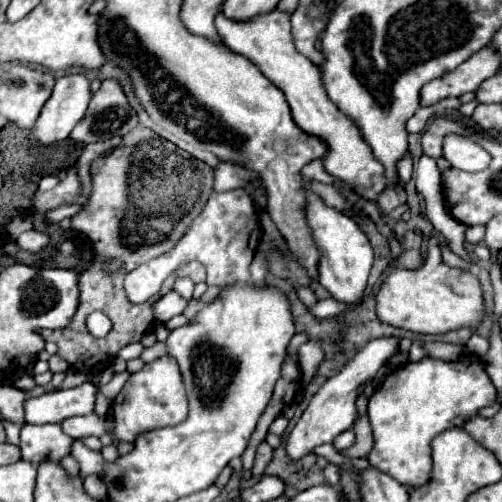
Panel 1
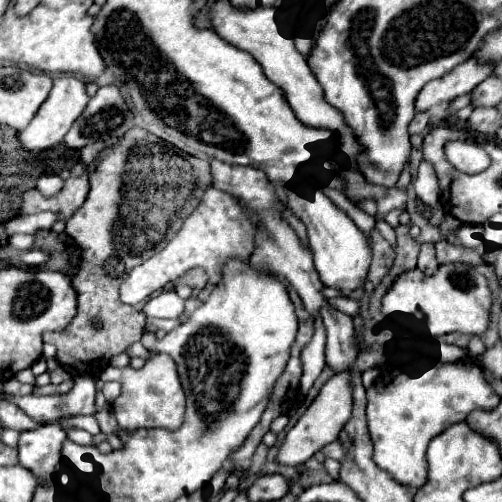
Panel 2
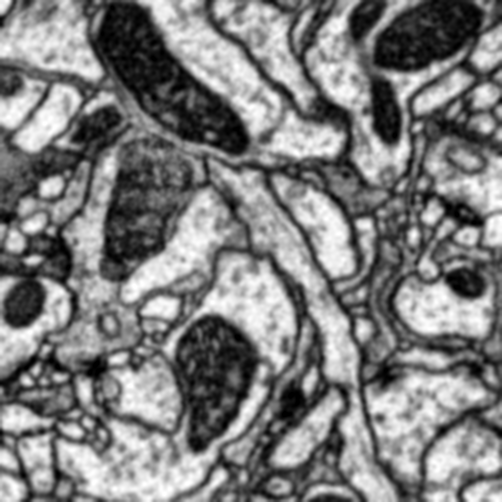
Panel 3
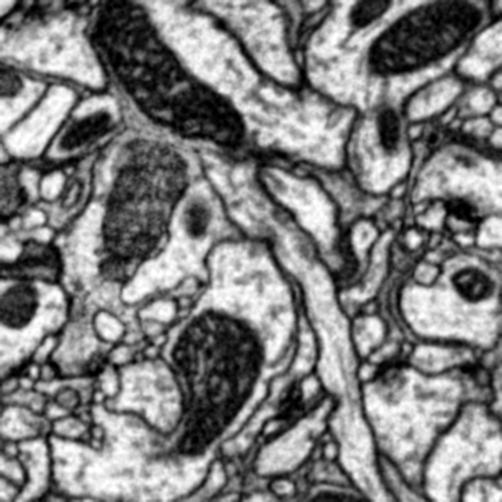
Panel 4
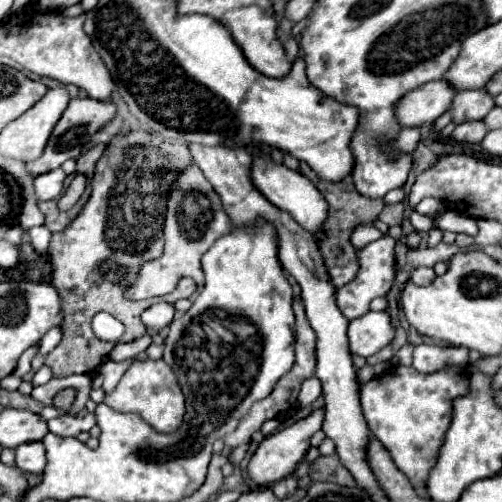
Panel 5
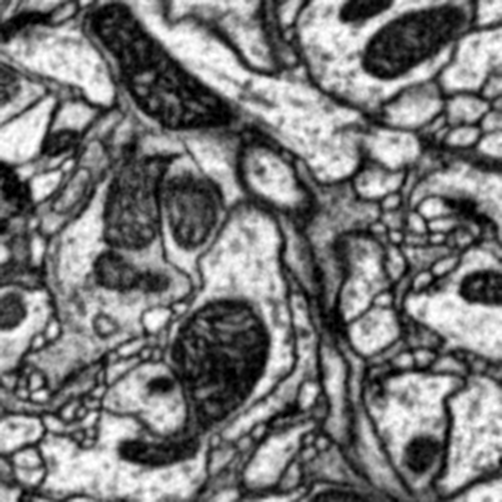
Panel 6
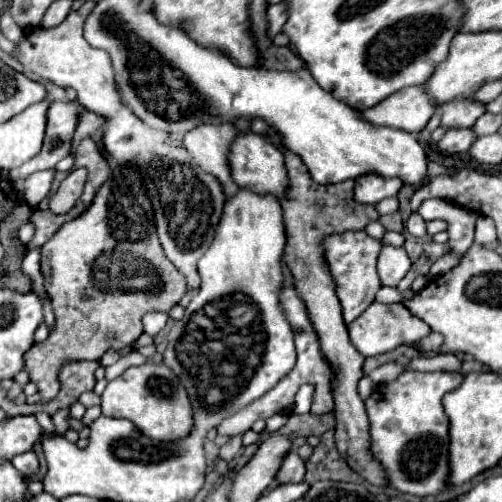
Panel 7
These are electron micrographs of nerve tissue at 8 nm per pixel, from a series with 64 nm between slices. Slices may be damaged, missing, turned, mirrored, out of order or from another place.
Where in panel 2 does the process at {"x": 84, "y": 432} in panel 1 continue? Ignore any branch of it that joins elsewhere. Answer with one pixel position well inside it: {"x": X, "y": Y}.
{"x": 88, "y": 423}

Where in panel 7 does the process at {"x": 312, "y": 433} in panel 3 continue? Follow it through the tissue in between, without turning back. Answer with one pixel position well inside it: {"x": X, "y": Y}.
{"x": 254, "y": 479}

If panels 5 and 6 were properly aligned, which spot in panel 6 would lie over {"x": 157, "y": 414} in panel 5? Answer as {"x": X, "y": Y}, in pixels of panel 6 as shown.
{"x": 157, "y": 414}

